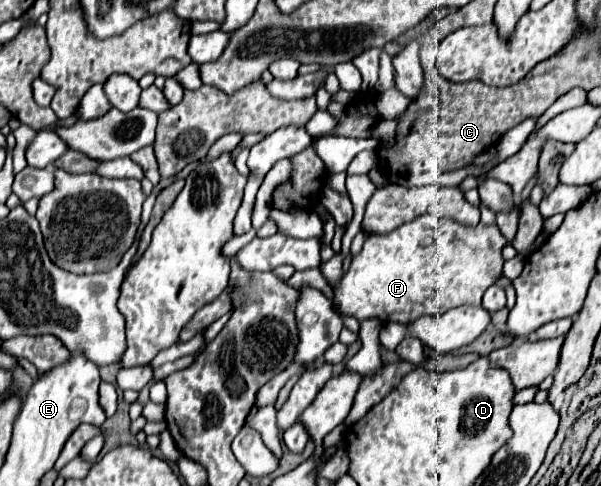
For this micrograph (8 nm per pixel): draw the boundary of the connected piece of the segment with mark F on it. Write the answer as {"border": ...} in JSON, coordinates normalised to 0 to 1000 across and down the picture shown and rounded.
{"border":[[[700,442],[651,479],[614,484],[604,512],[584,533],[581,553],[571,562],[564,582],[554,591],[554,628],[567,652],[631,656],[634,665],[664,660],[677,665],[704,648],[737,648],[740,640],[767,628],[800,628],[804,603],[827,582],[837,553],[837,508],[844,492],[834,484],[827,463],[794,459],[790,467],[764,459],[757,451],[727,451],[724,442]]]}

